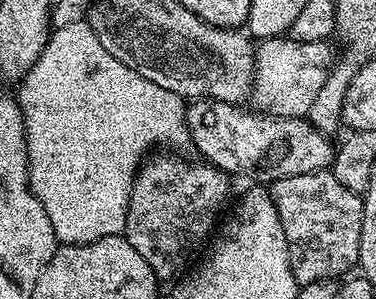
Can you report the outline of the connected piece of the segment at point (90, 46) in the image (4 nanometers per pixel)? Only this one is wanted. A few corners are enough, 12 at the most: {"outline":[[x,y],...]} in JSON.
{"outline":[[64,24],[17,83],[63,246],[125,235],[187,103]]}

